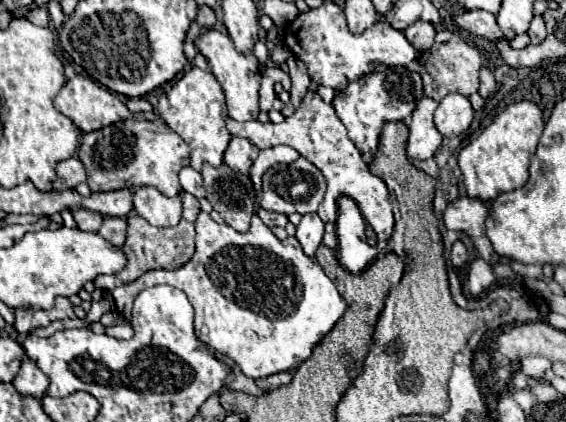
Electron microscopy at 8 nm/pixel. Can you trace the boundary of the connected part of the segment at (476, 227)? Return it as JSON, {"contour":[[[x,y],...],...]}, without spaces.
{"contour":[[[460,197],[458,201],[450,203],[444,211],[446,227],[454,229],[454,231],[464,231],[476,245],[480,257],[486,263],[490,263],[492,245],[490,245],[488,237],[484,235],[486,217],[488,217],[486,205],[478,199],[470,199],[470,197]]]}

